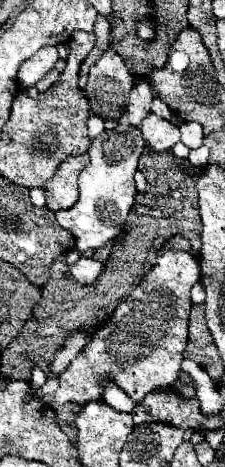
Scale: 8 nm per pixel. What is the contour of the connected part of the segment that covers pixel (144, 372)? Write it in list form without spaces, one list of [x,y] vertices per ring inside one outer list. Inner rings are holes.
[[[168,250],[166,254],[158,256],[156,264],[150,268],[150,272],[142,278],[142,282],[118,304],[114,314],[108,318],[108,322],[94,332],[90,344],[72,360],[72,364],[58,376],[60,386],[54,394],[44,396],[44,402],[56,400],[60,404],[74,402],[74,404],[86,404],[92,400],[100,400],[102,384],[100,380],[114,380],[132,400],[140,402],[146,394],[150,394],[156,388],[172,386],[180,372],[182,352],[186,348],[188,340],[188,316],[192,308],[190,300],[190,288],[200,280],[200,264],[196,256],[188,252],[176,252]]]

